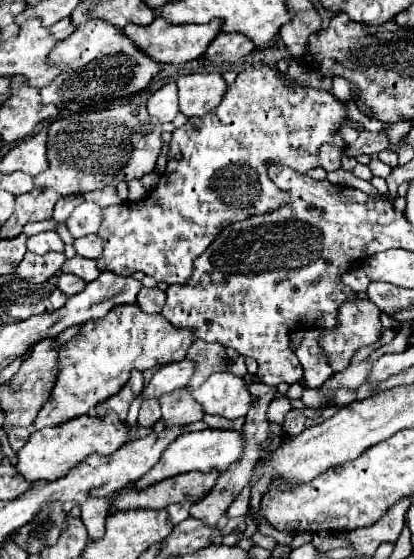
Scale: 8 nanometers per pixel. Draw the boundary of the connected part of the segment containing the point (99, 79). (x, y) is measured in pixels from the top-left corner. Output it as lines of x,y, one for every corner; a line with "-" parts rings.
90,20
78,26
72,36
60,40
58,46
54,46
50,52
50,62
60,60
68,64
68,72
62,72
50,86
40,90
40,94
44,104
56,104
60,108
62,102
62,106
70,112
96,110
118,98
132,96
144,90
164,66
152,60
120,28
106,20

